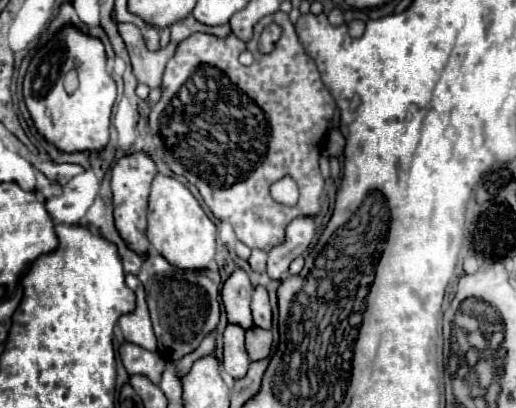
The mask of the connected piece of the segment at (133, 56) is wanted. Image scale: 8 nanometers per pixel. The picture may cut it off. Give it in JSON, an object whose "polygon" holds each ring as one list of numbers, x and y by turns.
{"polygon":[[116,23,116,25,118,25,120,37,126,43,134,77,140,83,148,85,150,89,160,87,164,67,166,67,168,59,174,55,176,43,168,43,168,47,158,49,158,51,152,53,152,51,146,49,142,33,140,33,140,29,136,25,132,25,132,23]]}

